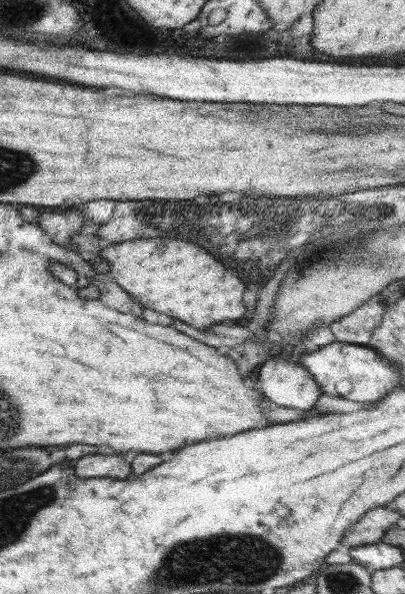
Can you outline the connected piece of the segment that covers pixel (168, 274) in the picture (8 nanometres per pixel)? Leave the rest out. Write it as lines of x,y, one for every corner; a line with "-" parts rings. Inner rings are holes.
141,238
119,243
106,244
101,249
101,258
107,261
106,275
113,280
134,302
142,308
148,308
179,320
196,330
206,330
215,324
237,322
242,319
245,307
242,294
245,290
240,279
225,270
215,256
193,242
175,238

